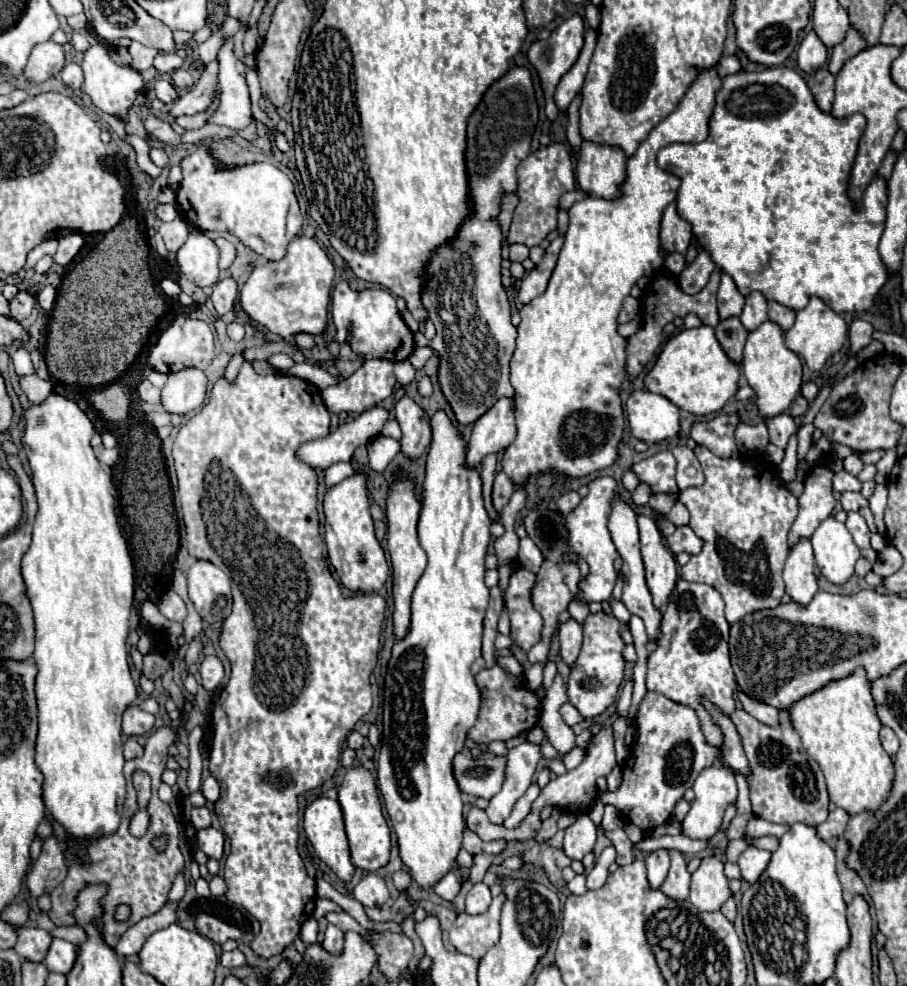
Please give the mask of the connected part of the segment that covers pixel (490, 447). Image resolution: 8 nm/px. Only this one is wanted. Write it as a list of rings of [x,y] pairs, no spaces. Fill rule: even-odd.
[[[499,399],[475,425],[467,445],[465,465],[479,469],[483,459],[491,453],[499,453],[515,439],[515,415],[513,399]]]

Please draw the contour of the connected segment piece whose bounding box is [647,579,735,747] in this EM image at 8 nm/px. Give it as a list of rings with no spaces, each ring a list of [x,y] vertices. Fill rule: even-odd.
[[[679,579],[669,597],[667,609],[663,611],[663,635],[657,641],[657,649],[649,655],[647,669],[647,689],[659,691],[677,703],[691,705],[701,719],[705,739],[715,747],[721,745],[721,731],[699,703],[699,695],[707,695],[709,701],[719,705],[727,715],[735,711],[735,677],[727,649],[729,623],[723,609],[723,597],[715,587]]]

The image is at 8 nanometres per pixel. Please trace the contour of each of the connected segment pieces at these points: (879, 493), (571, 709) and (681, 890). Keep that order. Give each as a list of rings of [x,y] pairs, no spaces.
[[[877,483],[875,493],[869,499],[869,507],[871,507],[873,515],[875,515],[875,523],[877,523],[877,529],[879,529],[881,535],[885,535],[885,521],[883,521],[885,505],[887,505],[887,487],[883,483]]]
[[[569,703],[562,706],[562,709],[560,709],[560,714],[562,714],[563,721],[565,721],[569,727],[577,725],[579,721],[583,721],[581,713],[579,713],[579,711],[577,711],[577,709]]]
[[[670,851],[671,865],[667,879],[663,881],[661,889],[667,897],[671,899],[687,899],[689,897],[689,883],[691,883],[691,873],[687,871],[687,863],[681,851]]]

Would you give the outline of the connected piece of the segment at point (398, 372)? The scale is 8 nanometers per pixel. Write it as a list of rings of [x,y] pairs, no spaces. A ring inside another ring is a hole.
[[[407,359],[405,361],[397,361],[395,363],[395,377],[403,387],[407,387],[415,379],[415,367]]]

